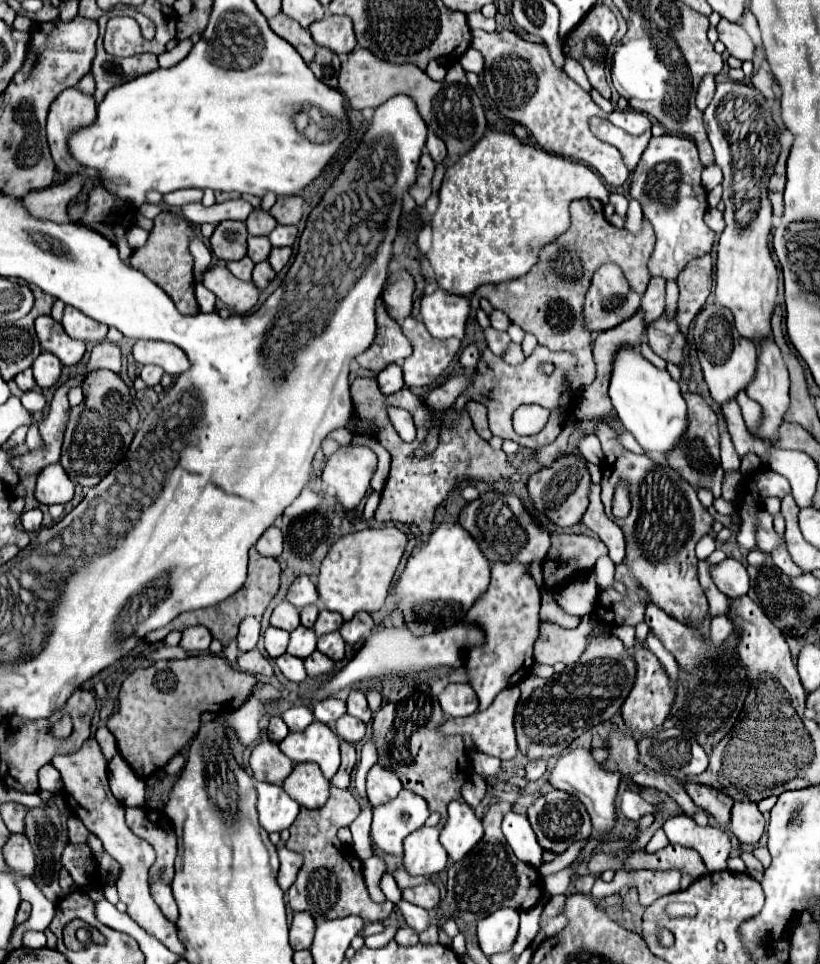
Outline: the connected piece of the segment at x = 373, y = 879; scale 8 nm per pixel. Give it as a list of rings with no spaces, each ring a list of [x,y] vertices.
[[[377,855],[369,857],[365,863],[363,863],[363,875],[365,875],[365,885],[369,889],[369,895],[375,899],[376,903],[385,901],[385,896],[379,888],[379,882],[383,873],[385,873],[385,861],[379,859]]]

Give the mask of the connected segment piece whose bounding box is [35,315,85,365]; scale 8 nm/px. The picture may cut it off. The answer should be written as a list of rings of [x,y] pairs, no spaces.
[[[49,315],[37,317],[35,329],[37,329],[37,337],[41,341],[41,347],[45,351],[57,355],[63,365],[75,365],[81,361],[81,357],[85,353],[85,343],[69,337],[65,333],[63,325],[57,323],[53,317],[49,317]]]

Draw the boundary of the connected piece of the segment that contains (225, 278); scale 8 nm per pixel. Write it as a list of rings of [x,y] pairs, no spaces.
[[[215,265],[213,269],[205,271],[203,285],[213,291],[237,315],[249,313],[259,299],[259,289],[253,283],[239,281],[231,275],[227,267],[221,265]]]

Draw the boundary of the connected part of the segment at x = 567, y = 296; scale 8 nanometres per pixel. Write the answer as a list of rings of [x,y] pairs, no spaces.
[[[579,199],[571,203],[571,227],[557,237],[555,241],[547,243],[539,251],[539,261],[531,267],[531,271],[517,279],[521,291],[505,291],[505,283],[499,285],[481,285],[475,293],[479,297],[487,297],[495,309],[507,313],[511,323],[519,325],[523,331],[529,331],[537,337],[539,345],[549,347],[551,351],[569,351],[579,359],[577,365],[577,383],[581,389],[589,387],[595,379],[595,363],[591,355],[591,333],[583,329],[583,297],[589,289],[591,275],[597,267],[607,261],[617,263],[633,291],[639,295],[645,293],[651,273],[647,269],[649,257],[655,247],[655,231],[647,219],[643,219],[641,231],[635,235],[631,231],[617,229],[615,225],[607,223],[603,217],[603,205],[593,203],[589,199]]]

